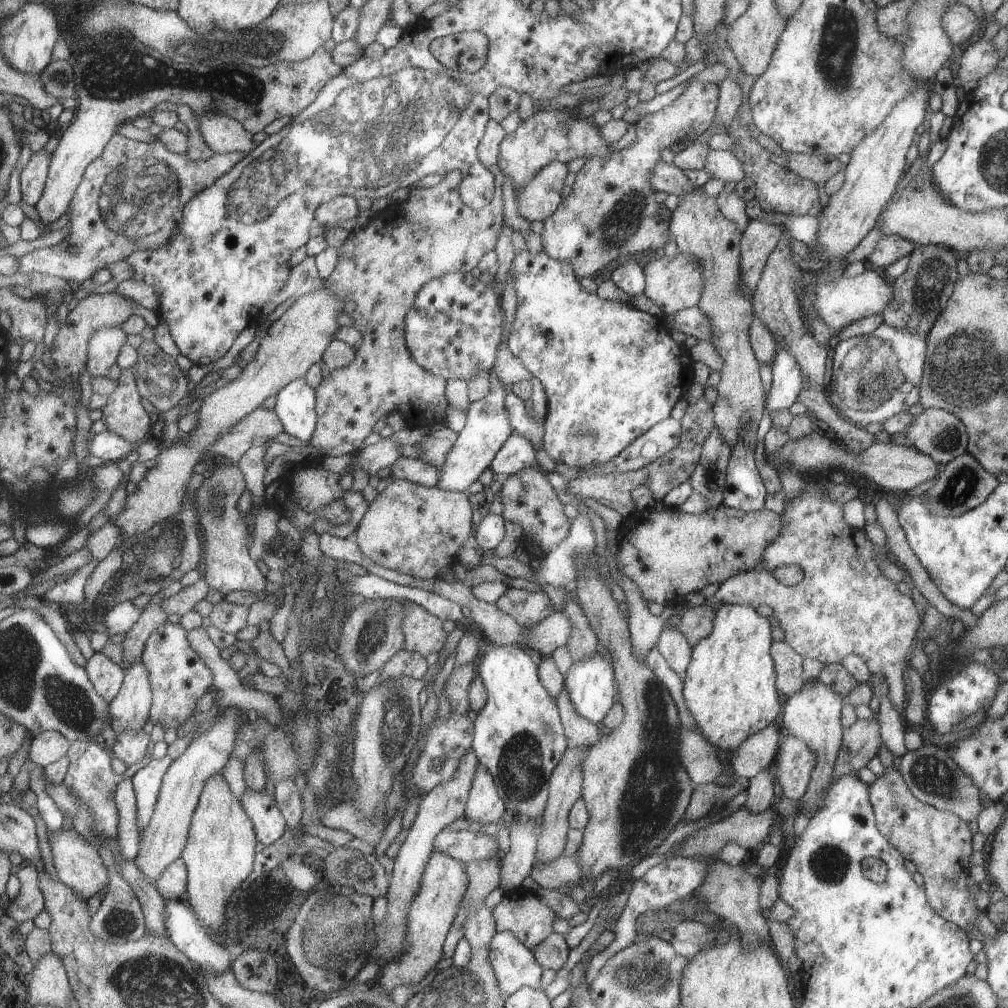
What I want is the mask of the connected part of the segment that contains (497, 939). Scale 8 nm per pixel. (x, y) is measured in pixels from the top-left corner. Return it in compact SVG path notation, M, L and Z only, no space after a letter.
M503 931L494 934L489 959L506 998L526 986L540 989L541 964L513 933Z

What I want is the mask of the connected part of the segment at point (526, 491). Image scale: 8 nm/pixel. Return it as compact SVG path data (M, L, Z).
M530 466L508 476L506 482L502 484L499 496L504 505L501 516L505 521L521 527L523 542L537 545L542 549L542 555L552 552L568 536L570 520L564 516L562 502L556 498L556 492L550 486L546 472L541 467Z

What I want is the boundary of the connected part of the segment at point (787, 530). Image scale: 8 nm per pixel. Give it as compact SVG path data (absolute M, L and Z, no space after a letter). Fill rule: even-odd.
M820 477L805 480L804 490L800 492L800 496L794 496L785 502L781 532L766 548L765 555L762 556L764 558L762 564L758 568L752 568L750 572L740 572L732 576L720 585L718 592L712 598L705 600L702 606L715 609L723 603L746 604L754 608L758 608L760 604L770 606L774 611L773 616L778 620L778 626L784 630L783 642L796 650L802 658L812 658L821 661L824 665L841 663L846 656L854 654L864 658L871 674L886 677L890 700L902 715L907 703L907 700L904 700L902 672L904 672L908 650L920 628L920 616L916 612L912 598L904 596L896 588L896 584L882 574L880 554L876 552L865 530L852 528L845 523L842 503L834 502L826 496L826 484L827 480ZM790 564L802 568L804 578L800 584L786 586L773 576L774 568L790 566Z

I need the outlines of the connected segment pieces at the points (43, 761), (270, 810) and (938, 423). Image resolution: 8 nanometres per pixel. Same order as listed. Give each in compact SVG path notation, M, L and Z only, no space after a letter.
M40 732L32 738L32 744L28 750L28 760L31 764L44 768L48 764L62 759L71 747L72 742L60 732Z
M246 788L240 800L250 820L254 822L254 832L258 841L264 845L272 845L285 835L288 828L284 824L280 806L267 790L258 792Z
M926 409L906 430L906 446L930 456L942 467L967 453L969 438L963 422L953 413Z

